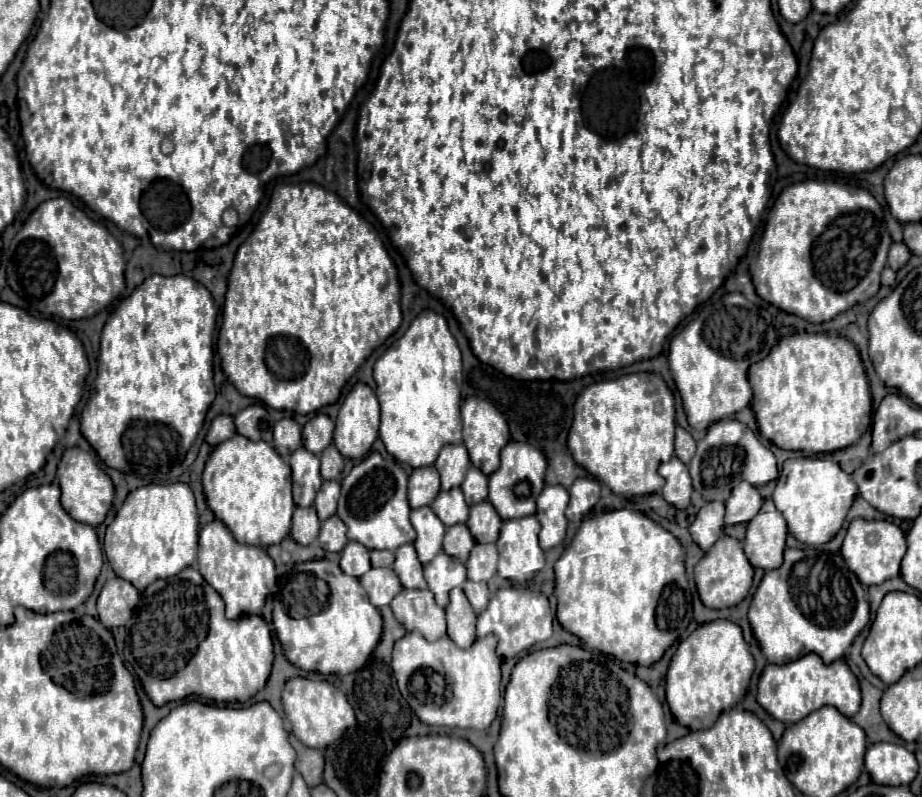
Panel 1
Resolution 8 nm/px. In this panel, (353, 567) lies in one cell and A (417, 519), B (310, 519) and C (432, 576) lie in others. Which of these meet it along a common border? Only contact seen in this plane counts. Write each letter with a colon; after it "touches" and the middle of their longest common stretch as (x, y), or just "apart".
A: apart
B: apart
C: apart

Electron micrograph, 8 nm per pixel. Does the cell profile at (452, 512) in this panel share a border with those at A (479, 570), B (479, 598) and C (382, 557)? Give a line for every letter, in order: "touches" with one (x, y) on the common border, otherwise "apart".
A: apart
B: apart
C: apart

